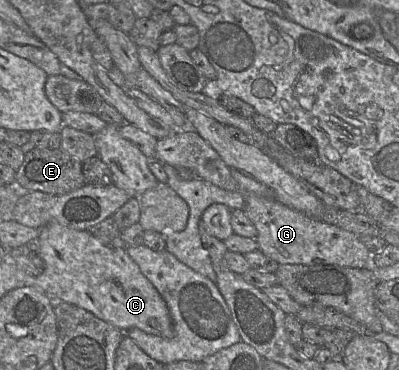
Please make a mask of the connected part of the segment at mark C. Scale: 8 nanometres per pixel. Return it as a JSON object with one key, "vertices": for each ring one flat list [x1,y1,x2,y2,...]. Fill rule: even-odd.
{"vertices":[[58,222,41,228,37,240,45,267,31,283,52,299,53,308,66,302,91,312,123,332,137,328,162,338,175,335,166,302,121,243,105,242,88,230,69,228]]}

